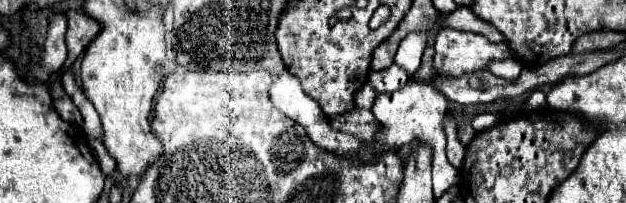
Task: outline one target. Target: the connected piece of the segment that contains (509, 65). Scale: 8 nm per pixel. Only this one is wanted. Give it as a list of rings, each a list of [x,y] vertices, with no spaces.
[[[512,57],[502,59],[502,61],[490,61],[490,63],[488,63],[488,69],[490,69],[490,73],[494,73],[496,77],[502,77],[502,79],[508,79],[508,81],[518,79],[518,75],[520,75],[520,71],[522,71],[520,63],[516,63]]]

